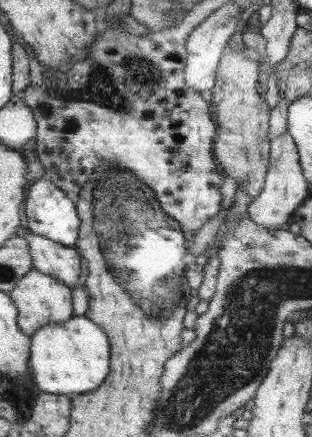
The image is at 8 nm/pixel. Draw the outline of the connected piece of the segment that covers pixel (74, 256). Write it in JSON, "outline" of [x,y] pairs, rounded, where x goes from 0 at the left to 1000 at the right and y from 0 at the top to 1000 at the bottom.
{"outline":[[[103,535],[93,554],[109,616],[144,622],[240,661],[260,634],[263,584],[250,570],[183,556],[144,540]]]}

